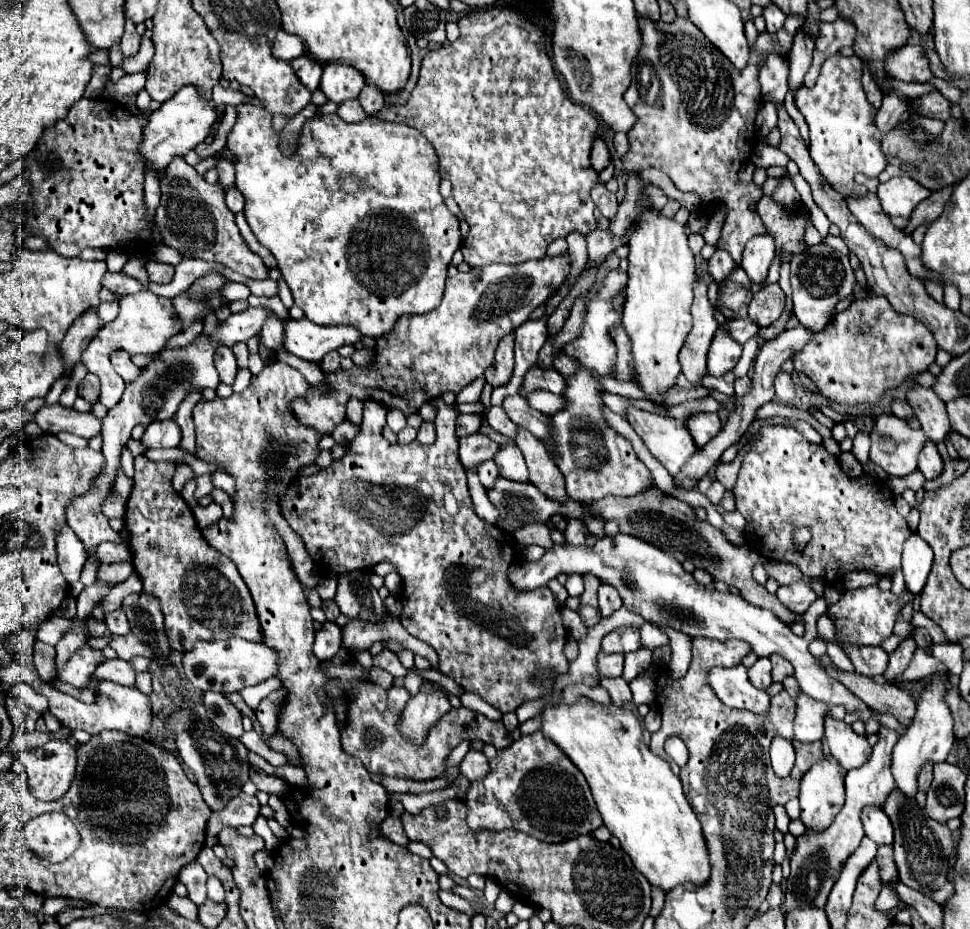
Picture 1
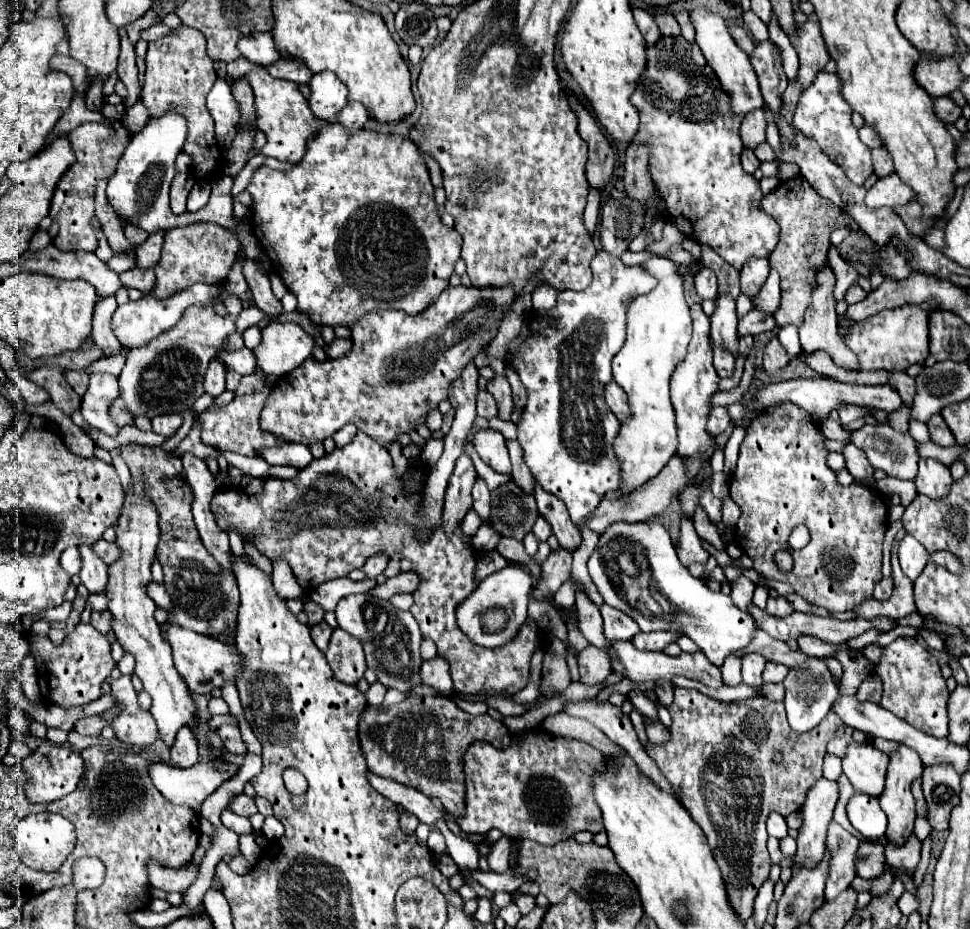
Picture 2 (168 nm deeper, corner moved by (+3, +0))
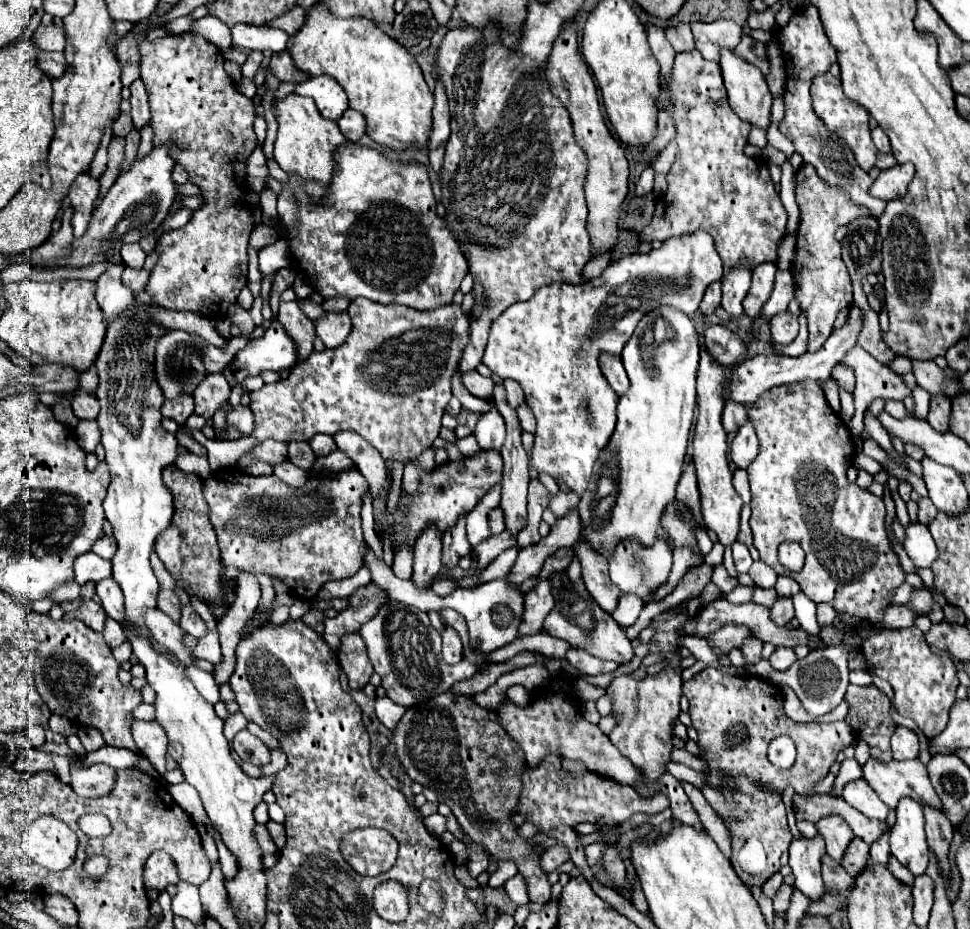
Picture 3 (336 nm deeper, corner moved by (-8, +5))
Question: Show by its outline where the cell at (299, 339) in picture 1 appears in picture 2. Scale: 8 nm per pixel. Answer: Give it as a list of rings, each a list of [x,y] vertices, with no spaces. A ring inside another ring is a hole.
[[[272,321],[262,329],[262,341],[254,349],[256,365],[264,375],[282,377],[312,357],[312,337],[294,323]]]

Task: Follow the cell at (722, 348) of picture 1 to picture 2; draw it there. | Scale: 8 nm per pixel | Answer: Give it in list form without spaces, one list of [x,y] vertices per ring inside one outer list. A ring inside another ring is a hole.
[[[718,295],[716,309],[710,315],[710,339],[714,343],[724,343],[732,353],[738,351],[738,335],[736,335],[736,301],[732,295]]]

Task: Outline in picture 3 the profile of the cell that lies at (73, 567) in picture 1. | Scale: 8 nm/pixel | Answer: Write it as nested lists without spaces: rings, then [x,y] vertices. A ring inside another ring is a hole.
[[[87,552],[75,558],[75,580],[79,584],[85,584],[89,580],[99,582],[109,576],[111,576],[111,562],[99,558],[95,552]]]

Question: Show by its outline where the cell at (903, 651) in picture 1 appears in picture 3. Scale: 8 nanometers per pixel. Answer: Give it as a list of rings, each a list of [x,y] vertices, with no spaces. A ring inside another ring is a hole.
[[[849,686],[845,694],[849,702],[847,722],[851,722],[855,736],[865,740],[871,748],[871,754],[881,762],[889,762],[891,746],[889,738],[895,732],[897,724],[891,720],[889,698],[875,686]]]

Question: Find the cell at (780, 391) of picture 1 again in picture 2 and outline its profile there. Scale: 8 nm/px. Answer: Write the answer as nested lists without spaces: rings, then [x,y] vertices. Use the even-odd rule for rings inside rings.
[[[772,337],[766,347],[764,347],[764,369],[774,373],[780,371],[782,367],[786,367],[790,361],[790,357],[786,355],[786,349],[780,345],[778,337]]]

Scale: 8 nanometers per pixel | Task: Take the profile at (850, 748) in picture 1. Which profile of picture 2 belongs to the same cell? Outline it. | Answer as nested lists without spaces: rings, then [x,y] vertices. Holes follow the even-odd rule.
[[[850,741],[848,753],[842,759],[844,775],[852,783],[854,791],[866,793],[872,797],[878,797],[884,791],[888,763],[890,763],[890,757],[878,751],[874,745],[868,745],[868,743],[858,745],[854,741]]]

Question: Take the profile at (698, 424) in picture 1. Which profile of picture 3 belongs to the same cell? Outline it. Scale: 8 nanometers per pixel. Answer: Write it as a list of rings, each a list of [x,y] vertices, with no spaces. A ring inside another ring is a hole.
[[[727,398],[725,408],[723,408],[723,428],[725,432],[737,432],[739,426],[743,426],[743,422],[747,420],[747,408],[739,402],[731,402]]]

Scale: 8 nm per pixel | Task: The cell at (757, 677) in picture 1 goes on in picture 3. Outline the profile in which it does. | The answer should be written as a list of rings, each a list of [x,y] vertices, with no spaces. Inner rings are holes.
[[[749,638],[743,642],[743,654],[747,658],[747,662],[757,664],[761,660],[761,650],[763,650],[763,642],[759,642],[759,638]]]

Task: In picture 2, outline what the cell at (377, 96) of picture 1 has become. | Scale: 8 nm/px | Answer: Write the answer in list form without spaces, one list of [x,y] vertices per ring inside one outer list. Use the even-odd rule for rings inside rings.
[[[348,103],[342,113],[338,113],[338,123],[344,125],[346,129],[360,129],[364,127],[364,123],[368,121],[368,113],[364,111],[364,105],[362,103]]]

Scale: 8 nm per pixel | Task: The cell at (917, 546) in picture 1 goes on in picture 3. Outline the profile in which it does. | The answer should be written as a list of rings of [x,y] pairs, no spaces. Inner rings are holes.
[[[917,522],[905,528],[905,552],[917,568],[929,568],[935,562],[939,550],[935,548],[933,536],[925,524]]]

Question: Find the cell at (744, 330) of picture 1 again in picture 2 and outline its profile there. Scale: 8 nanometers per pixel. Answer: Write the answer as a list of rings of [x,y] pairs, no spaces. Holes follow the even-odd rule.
[[[752,309],[744,319],[738,323],[738,333],[740,335],[758,335],[764,331],[772,331],[776,325],[772,315],[766,315],[760,309]]]

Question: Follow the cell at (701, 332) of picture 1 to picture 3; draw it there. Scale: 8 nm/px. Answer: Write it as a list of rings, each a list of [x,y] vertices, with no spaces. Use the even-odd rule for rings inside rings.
[[[701,350],[701,362],[699,362],[699,372],[697,372],[697,404],[699,404],[699,414],[697,414],[697,424],[693,432],[693,464],[697,470],[697,480],[699,480],[699,492],[701,492],[701,512],[705,518],[707,528],[715,530],[719,536],[719,542],[723,546],[729,546],[735,542],[737,532],[739,532],[739,512],[741,512],[741,498],[735,492],[731,484],[731,470],[727,464],[727,434],[721,424],[721,412],[725,404],[725,374],[719,362],[713,362],[711,354],[707,350]]]

